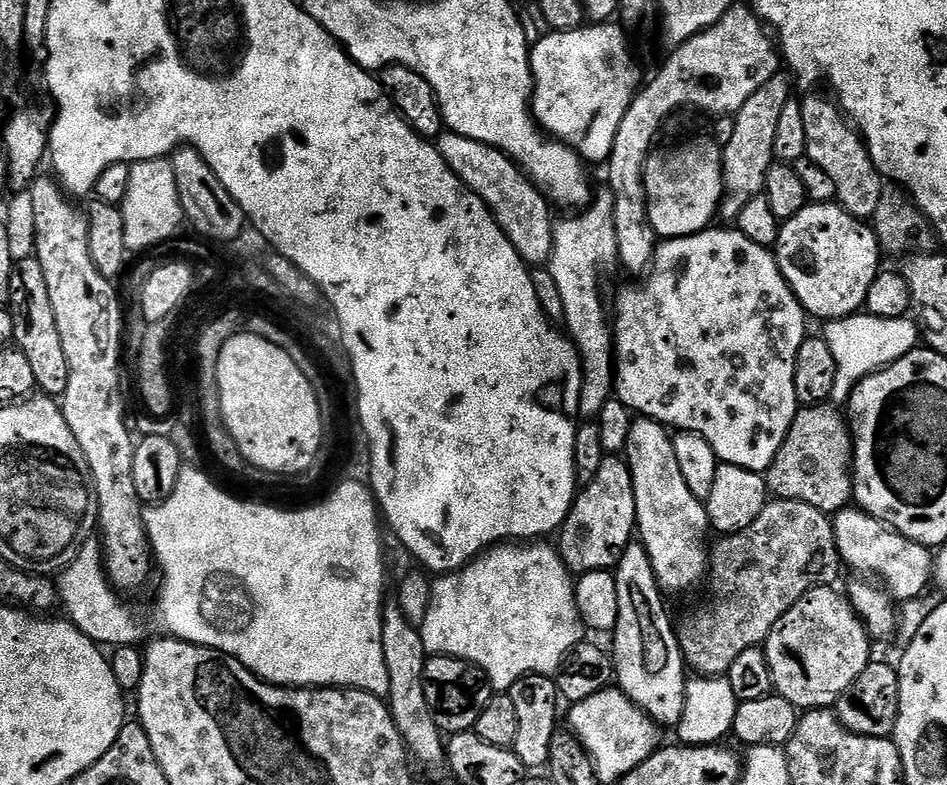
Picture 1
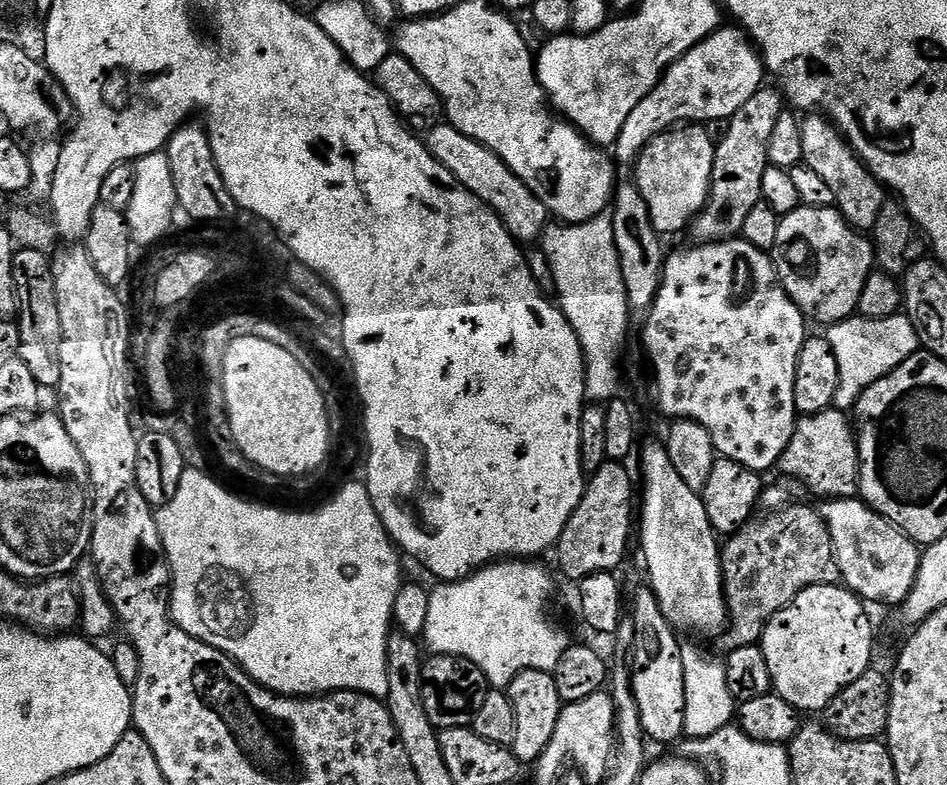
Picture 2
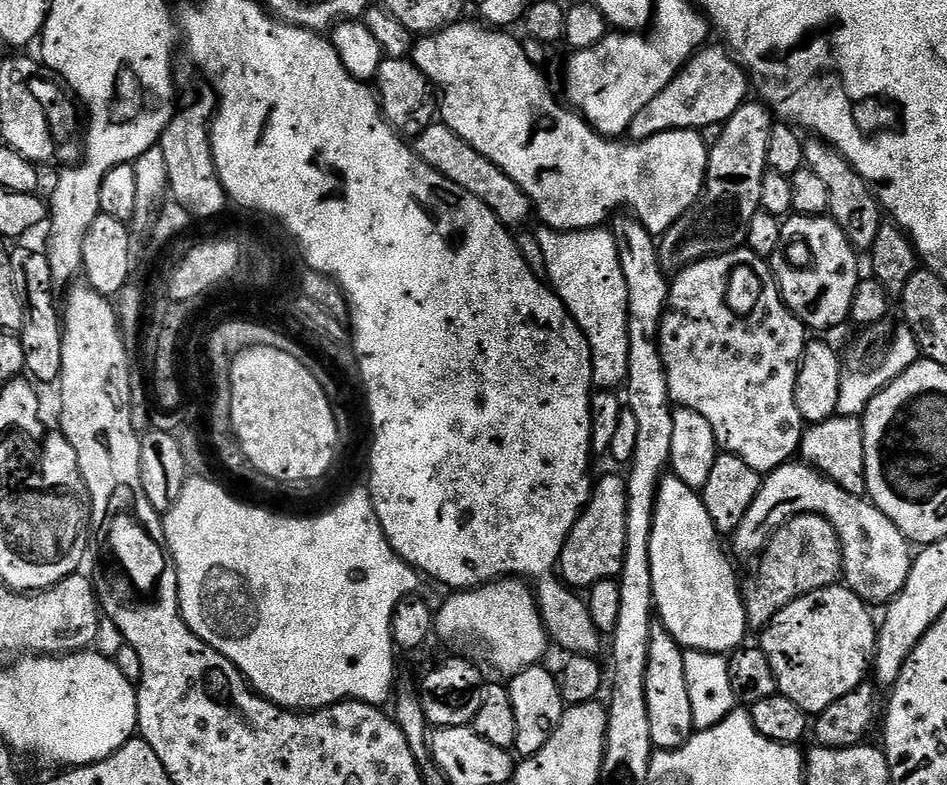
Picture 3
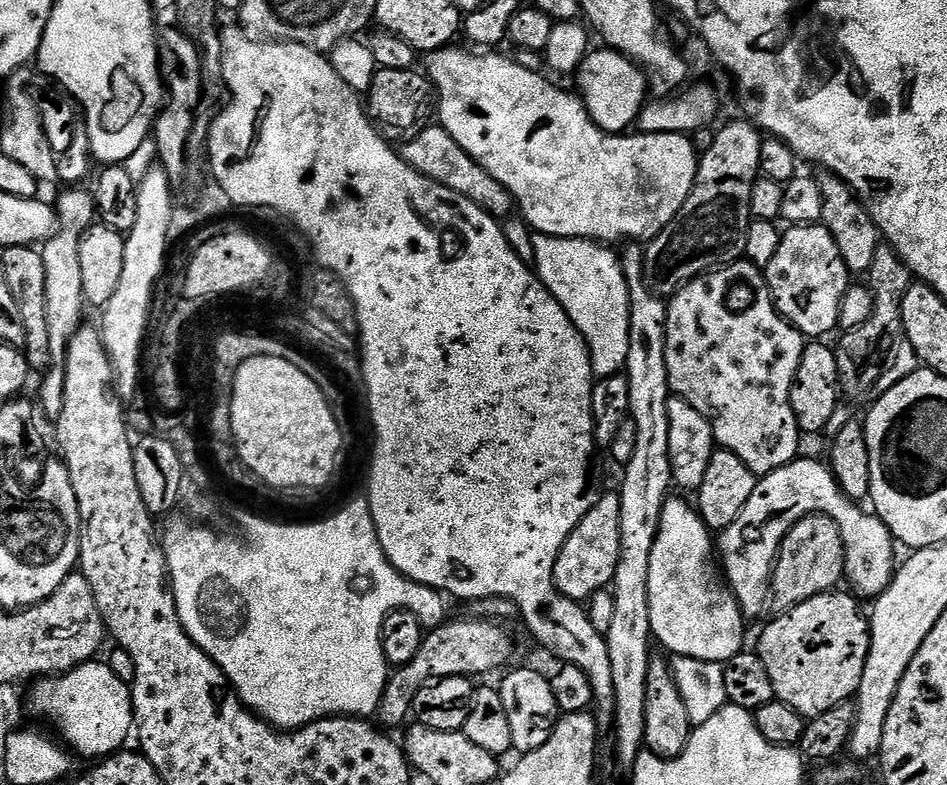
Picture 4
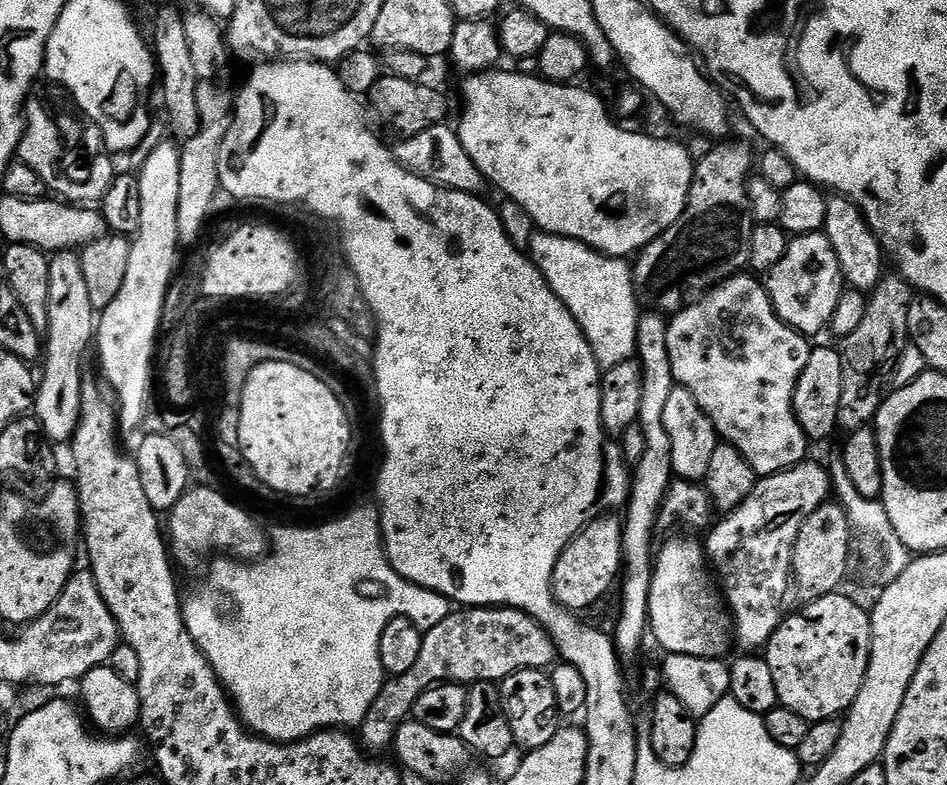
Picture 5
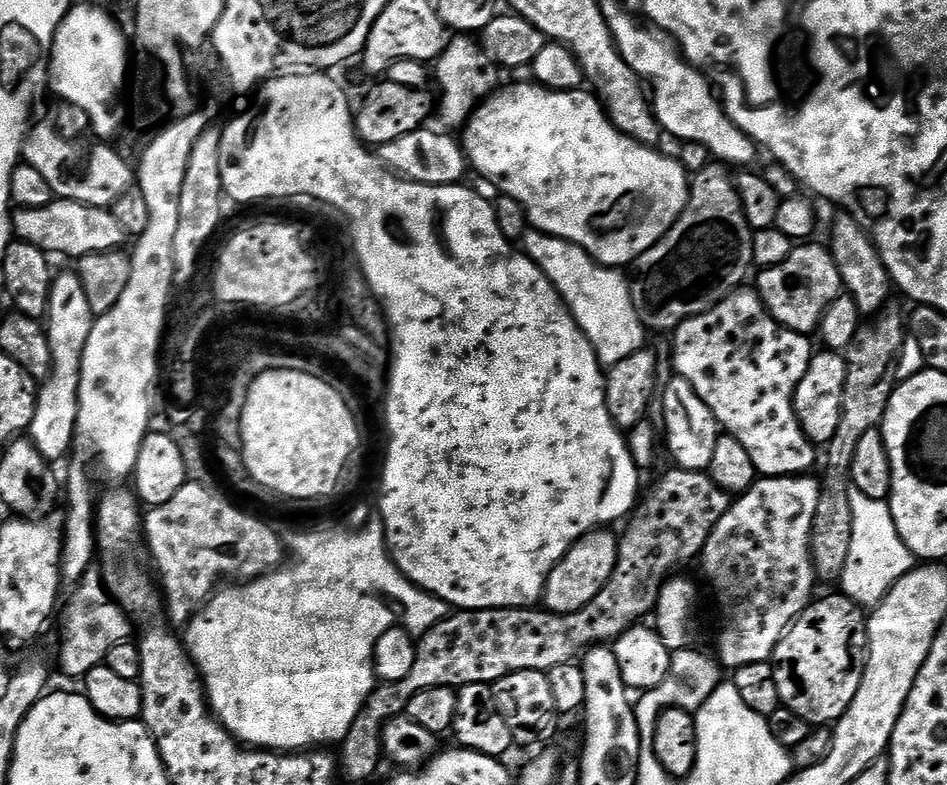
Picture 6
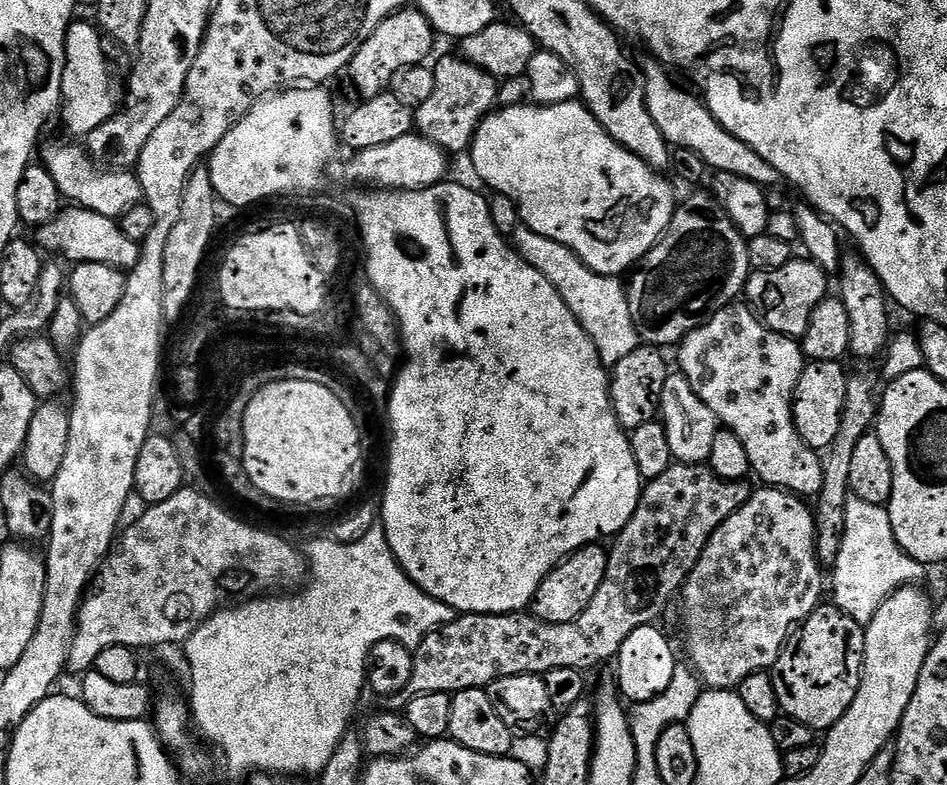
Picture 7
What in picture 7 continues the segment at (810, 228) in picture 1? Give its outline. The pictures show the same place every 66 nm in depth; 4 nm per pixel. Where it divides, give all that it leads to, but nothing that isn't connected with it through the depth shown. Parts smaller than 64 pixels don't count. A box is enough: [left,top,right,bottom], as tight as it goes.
[743,258,829,338]

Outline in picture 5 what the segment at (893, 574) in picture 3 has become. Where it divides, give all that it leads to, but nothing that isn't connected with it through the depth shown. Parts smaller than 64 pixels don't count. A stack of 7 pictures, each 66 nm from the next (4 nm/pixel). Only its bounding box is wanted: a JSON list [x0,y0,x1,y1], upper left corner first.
[706,462,829,653]

